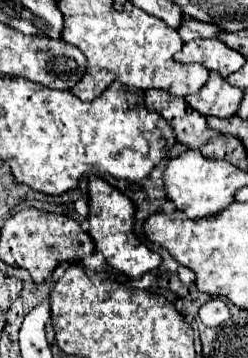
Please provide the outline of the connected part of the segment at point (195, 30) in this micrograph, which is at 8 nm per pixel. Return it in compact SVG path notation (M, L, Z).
M182 19L178 33L184 41L190 41L190 39L196 39L196 37L216 37L220 33L220 29L214 27L214 25L208 25L208 23L194 21L194 19Z

